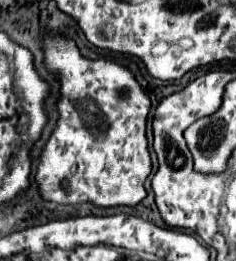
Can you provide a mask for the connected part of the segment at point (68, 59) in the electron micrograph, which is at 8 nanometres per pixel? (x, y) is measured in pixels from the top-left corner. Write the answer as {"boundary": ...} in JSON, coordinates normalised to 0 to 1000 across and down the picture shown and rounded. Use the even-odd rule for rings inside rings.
{"boundary":[[[182,123],[174,192],[199,276],[225,276],[258,322],[242,383],[250,452],[165,598],[148,674],[174,759],[284,789],[352,774],[436,797],[581,789],[614,743],[606,697],[644,655],[614,521],[640,414],[631,360],[538,253],[436,222],[377,230],[267,130]]]}

